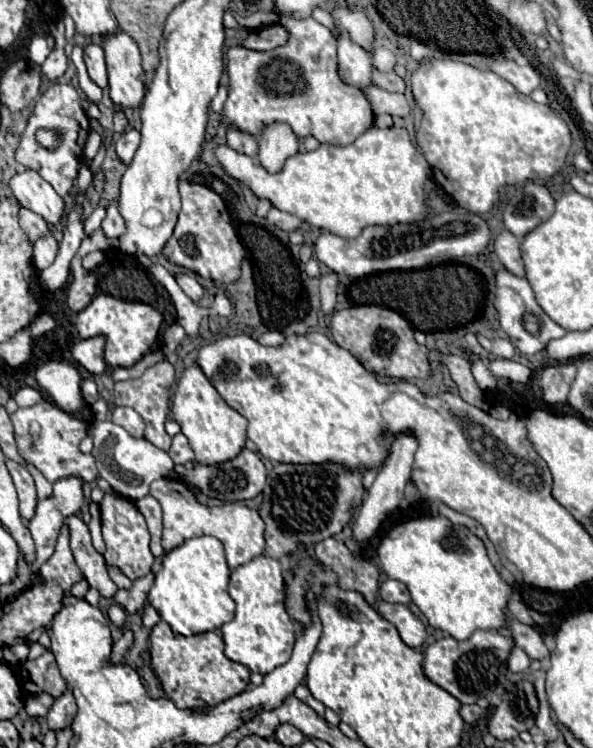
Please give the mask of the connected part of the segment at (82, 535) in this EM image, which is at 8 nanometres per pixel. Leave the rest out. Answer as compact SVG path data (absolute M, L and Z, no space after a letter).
M70 515L68 519L64 519L64 525L70 529L70 549L78 567L84 573L84 579L90 583L90 587L98 589L100 595L112 597L118 591L118 587L106 571L104 557L96 553L96 549L92 547L86 523L78 515Z

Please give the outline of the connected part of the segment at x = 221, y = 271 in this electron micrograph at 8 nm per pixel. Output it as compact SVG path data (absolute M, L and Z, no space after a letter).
M180 181L180 197L182 197L182 209L180 209L174 233L164 247L166 259L170 263L182 265L218 283L236 281L240 277L244 247L236 237L236 231L232 227L232 219L224 201L212 189L190 181Z

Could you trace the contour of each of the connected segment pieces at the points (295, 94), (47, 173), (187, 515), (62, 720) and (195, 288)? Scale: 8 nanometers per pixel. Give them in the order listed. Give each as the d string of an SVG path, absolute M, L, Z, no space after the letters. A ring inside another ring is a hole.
M286 15L280 19L290 33L286 45L272 51L228 49L230 97L224 103L226 125L260 135L264 125L284 121L298 137L314 135L320 143L352 143L372 127L372 109L358 87L340 81L334 35L314 19L292 19Z
M54 83L46 91L42 91L42 95L38 97L38 101L32 109L32 115L28 119L28 125L22 133L20 145L16 149L16 161L26 169L38 171L54 187L54 191L58 195L66 197L74 187L74 179L78 175L78 161L82 157L82 147L84 147L84 141L86 141L88 133L90 133L90 121L88 121L84 109L82 109L82 97L78 95L78 91L72 85ZM40 127L56 129L56 131L62 133L62 143L56 151L46 151L36 143L34 133Z
M168 477L152 481L150 495L162 505L164 511L164 537L162 537L164 551L172 551L182 541L192 537L212 535L222 541L230 569L236 569L238 565L244 565L250 559L264 553L264 545L266 545L264 521L260 519L258 509L252 509L248 505L232 505L232 503L224 503L220 507L206 507L196 499L194 491L184 481L168 479Z
M66 689L58 699L54 699L54 705L46 715L48 727L54 731L64 729L72 723L74 715L76 715L76 699L72 699L72 689Z
M176 275L176 283L180 285L180 289L192 299L192 301L198 301L202 297L202 285L196 281L196 277L190 277L190 275Z

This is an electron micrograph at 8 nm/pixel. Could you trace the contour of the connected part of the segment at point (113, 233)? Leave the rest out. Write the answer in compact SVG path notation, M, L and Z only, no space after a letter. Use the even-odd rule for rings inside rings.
M110 205L106 211L108 211L108 213L106 213L104 221L102 221L102 231L104 231L104 235L108 235L110 239L112 239L112 237L120 237L120 235L124 233L124 219L122 219L118 207L116 207L116 205Z

